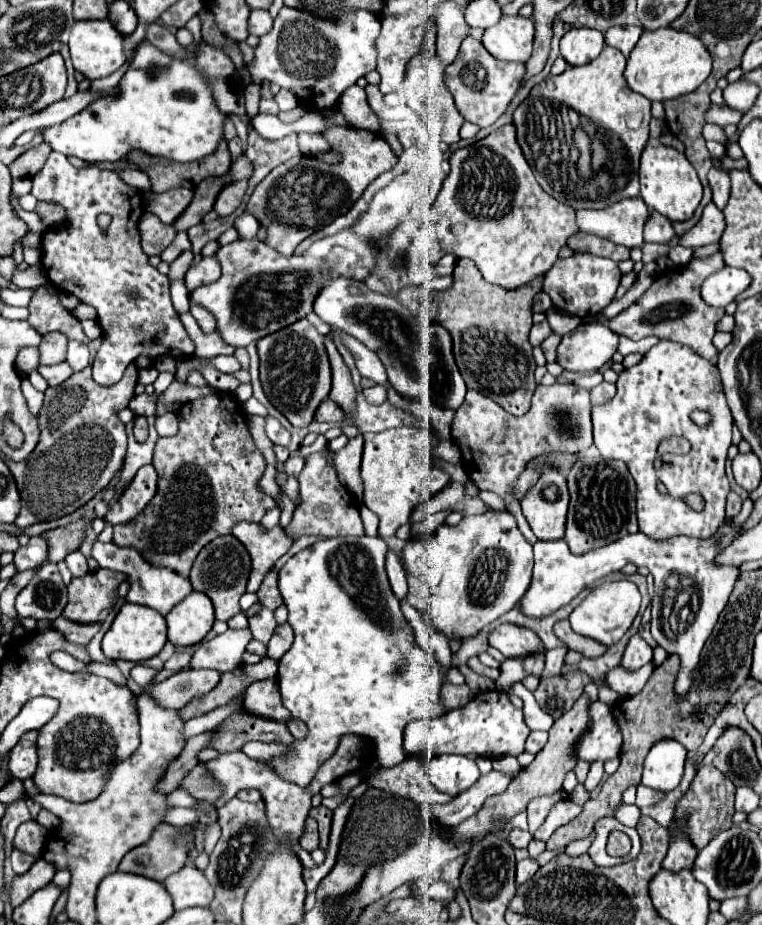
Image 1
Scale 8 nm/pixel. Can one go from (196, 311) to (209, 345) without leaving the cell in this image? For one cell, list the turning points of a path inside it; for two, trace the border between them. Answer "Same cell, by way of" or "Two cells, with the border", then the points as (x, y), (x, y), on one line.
Two cells, with the border (189, 311), (197, 320), (201, 331), (205, 335), (215, 331)

